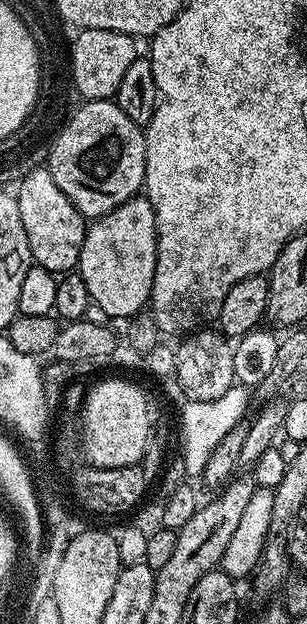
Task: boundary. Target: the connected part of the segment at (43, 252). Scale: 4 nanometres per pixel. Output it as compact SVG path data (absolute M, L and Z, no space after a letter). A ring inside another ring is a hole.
M48 167L36 168L19 182L16 189L17 205L23 218L27 240L31 246L33 264L38 268L46 268L54 274L69 274L80 265L81 251L87 231L86 217L81 211L55 186L55 178L51 178Z

